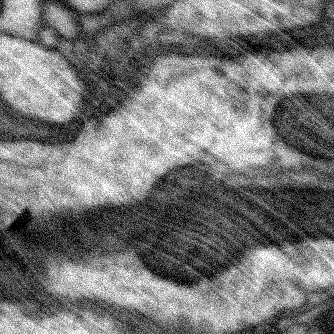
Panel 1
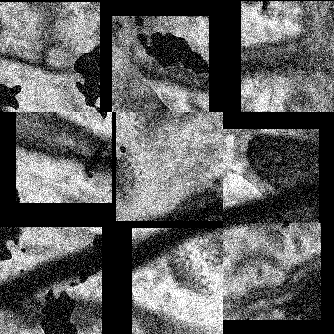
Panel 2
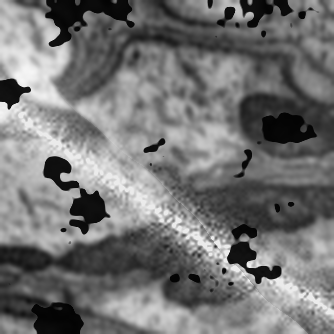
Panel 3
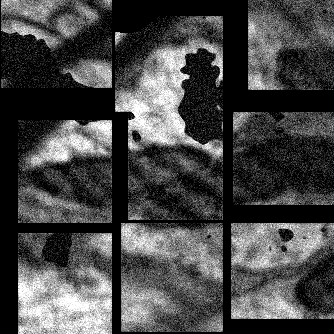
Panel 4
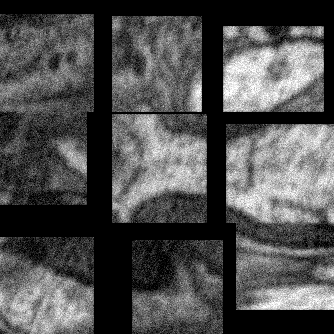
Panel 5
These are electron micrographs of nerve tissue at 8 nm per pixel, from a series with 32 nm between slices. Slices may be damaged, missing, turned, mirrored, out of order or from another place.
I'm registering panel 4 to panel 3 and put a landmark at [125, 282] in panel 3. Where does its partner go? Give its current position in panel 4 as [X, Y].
[101, 211]

